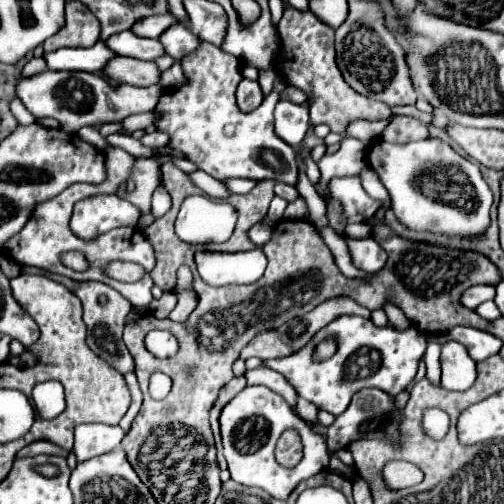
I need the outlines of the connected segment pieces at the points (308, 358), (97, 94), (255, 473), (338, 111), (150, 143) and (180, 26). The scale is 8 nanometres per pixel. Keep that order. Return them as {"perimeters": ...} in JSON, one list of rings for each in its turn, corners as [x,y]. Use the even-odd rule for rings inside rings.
{"perimeters":[[[[344,315],[320,329],[300,351],[280,359],[266,359],[262,365],[282,373],[302,399],[314,403],[318,409],[330,411],[332,415],[340,415],[350,405],[352,395],[364,387],[378,387],[390,397],[404,391],[416,375],[424,351],[426,339],[416,327],[400,331],[396,327],[376,327],[372,321],[362,317]],[[328,335],[336,335],[338,351],[324,363],[312,363],[316,343]]],[[[44,71],[34,77],[22,79],[16,89],[16,97],[28,107],[36,119],[54,117],[60,121],[60,129],[66,133],[76,133],[84,125],[118,123],[128,115],[152,111],[152,105],[160,99],[164,87],[132,87],[132,85],[110,85],[98,73],[78,73],[78,71]]],[[[244,387],[232,401],[224,405],[220,413],[220,435],[224,457],[228,461],[228,471],[234,481],[242,485],[260,487],[268,491],[272,497],[286,499],[302,479],[308,479],[320,473],[320,469],[328,467],[330,453],[324,441],[320,441],[320,437],[316,437],[300,417],[296,417],[296,421],[292,417],[294,415],[286,407],[286,401],[272,393],[268,387]],[[286,429],[298,431],[304,443],[304,457],[298,463],[298,467],[292,469],[278,465],[274,459],[274,445]]],[[[292,7],[284,9],[284,17],[280,19],[278,27],[280,37],[280,51],[276,57],[276,71],[286,85],[292,85],[308,95],[310,107],[310,123],[320,125],[326,123],[332,133],[342,135],[346,127],[356,119],[376,121],[390,115],[390,109],[380,103],[372,101],[356,91],[342,79],[342,73],[336,64],[336,51],[334,47],[334,29],[322,23],[310,11],[296,11]]],[[[154,131],[154,133],[146,133],[144,137],[140,137],[140,143],[144,147],[164,147],[168,143],[168,137],[164,137],[164,133]]],[[[174,21],[158,39],[160,39],[166,55],[170,55],[174,59],[182,59],[184,55],[192,53],[192,49],[196,49],[196,45],[200,43],[200,39],[196,35],[192,35],[192,31],[180,21]]]]}

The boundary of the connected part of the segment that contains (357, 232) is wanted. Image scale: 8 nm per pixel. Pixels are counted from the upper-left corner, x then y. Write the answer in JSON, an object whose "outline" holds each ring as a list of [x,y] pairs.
{"outline":[[[352,225],[346,229],[346,235],[352,239],[366,239],[372,235],[372,229],[370,225]]]}

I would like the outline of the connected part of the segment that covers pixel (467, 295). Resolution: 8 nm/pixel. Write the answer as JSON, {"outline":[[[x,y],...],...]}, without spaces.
{"outline":[[[474,285],[460,295],[460,303],[468,309],[476,309],[480,303],[494,299],[494,285]]]}

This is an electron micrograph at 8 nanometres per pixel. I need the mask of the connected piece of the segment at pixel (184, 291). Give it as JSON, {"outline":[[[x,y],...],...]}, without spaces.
{"outline":[[[182,267],[178,271],[178,285],[176,285],[177,304],[168,318],[176,322],[184,322],[196,308],[198,298],[196,291],[192,289],[192,273],[188,267]]]}

